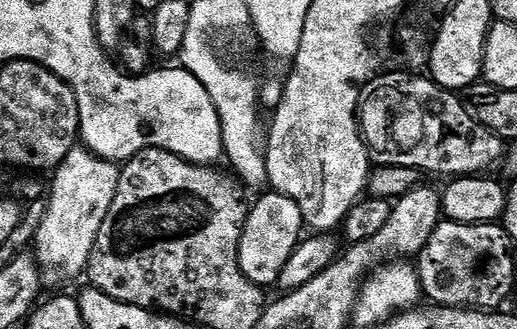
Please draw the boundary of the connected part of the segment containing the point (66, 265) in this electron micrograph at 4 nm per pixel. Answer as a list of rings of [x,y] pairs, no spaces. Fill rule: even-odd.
[[[83,146],[72,148],[64,161],[54,169],[54,175],[51,177],[52,193],[50,191],[47,193],[44,217],[38,226],[34,241],[34,249],[36,248],[34,259],[42,269],[42,280],[45,285],[64,284],[87,269],[88,260],[94,250],[94,242],[98,238],[98,230],[102,230],[102,222],[106,222],[106,214],[114,202],[114,194],[120,181],[120,170],[119,163],[103,160]]]

